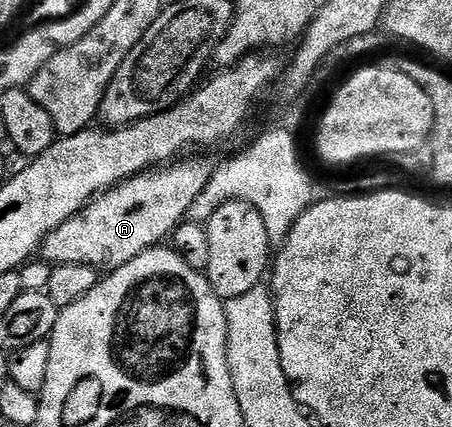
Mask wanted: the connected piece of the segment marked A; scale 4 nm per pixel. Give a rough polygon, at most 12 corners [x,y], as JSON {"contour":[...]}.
{"contour":[[186,157],[48,233],[51,265],[109,273],[165,244],[214,167]]}

